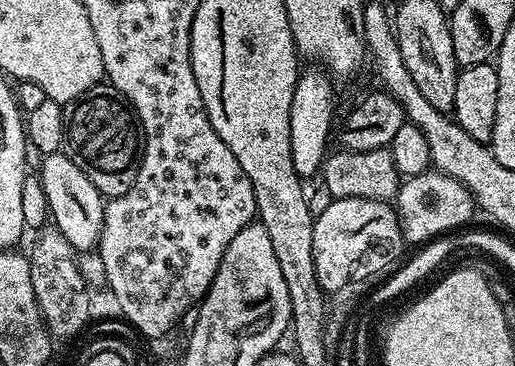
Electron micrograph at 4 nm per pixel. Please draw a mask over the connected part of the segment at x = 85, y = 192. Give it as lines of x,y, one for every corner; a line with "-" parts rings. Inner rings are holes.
64,151
51,152
40,157
39,175
43,194
47,194
47,206
52,223
61,231
63,238
74,250
93,250
101,240
101,223
105,213
106,197
87,178
79,166
-
85,248
85,249
81,249

